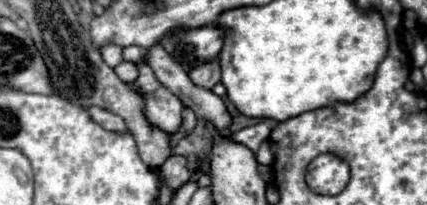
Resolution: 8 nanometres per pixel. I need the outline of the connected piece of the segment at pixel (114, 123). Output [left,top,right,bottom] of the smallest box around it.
[87,106,129,134]

